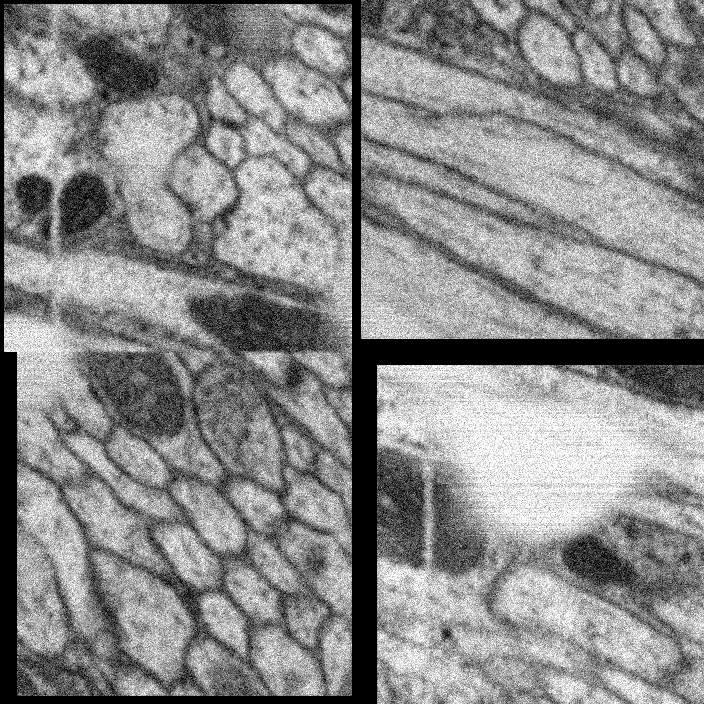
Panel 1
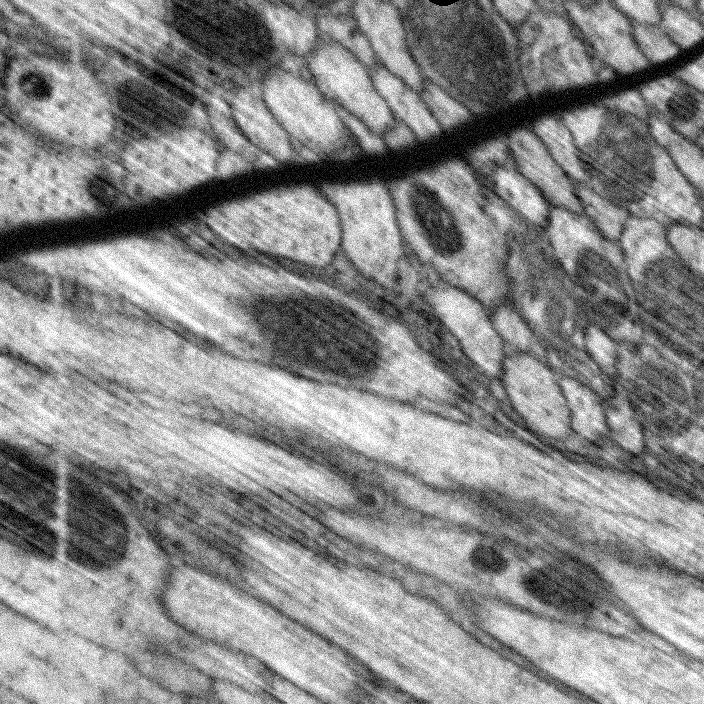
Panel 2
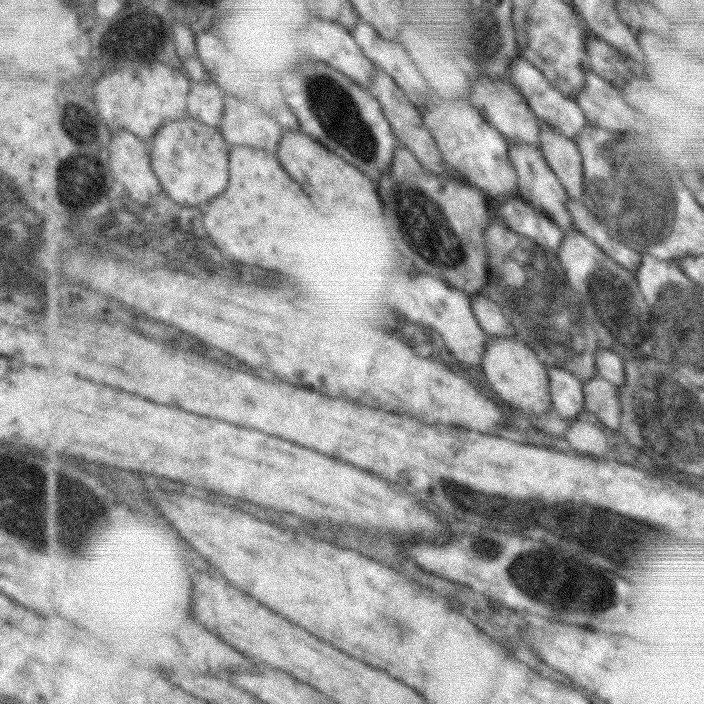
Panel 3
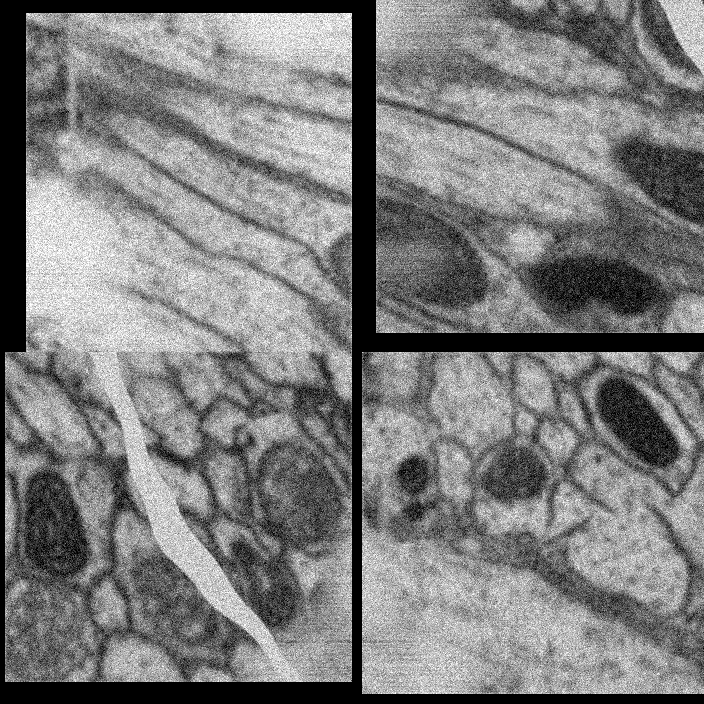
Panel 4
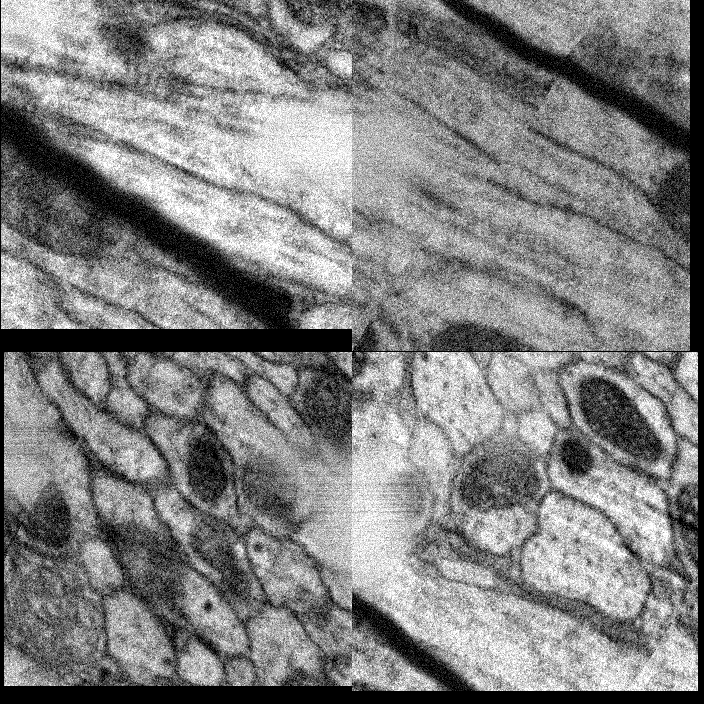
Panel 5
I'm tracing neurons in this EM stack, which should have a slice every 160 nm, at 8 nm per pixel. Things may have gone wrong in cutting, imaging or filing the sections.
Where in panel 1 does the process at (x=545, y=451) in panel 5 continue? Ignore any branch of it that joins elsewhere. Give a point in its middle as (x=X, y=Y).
(x=260, y=140)

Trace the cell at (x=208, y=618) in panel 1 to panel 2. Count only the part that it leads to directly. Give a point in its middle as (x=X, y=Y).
(x=511, y=185)

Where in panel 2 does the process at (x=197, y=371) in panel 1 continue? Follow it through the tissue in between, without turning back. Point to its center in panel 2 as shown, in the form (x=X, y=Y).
(x=512, y=0)

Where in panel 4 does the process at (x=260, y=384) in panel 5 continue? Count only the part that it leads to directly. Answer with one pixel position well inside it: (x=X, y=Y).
(x=318, y=426)

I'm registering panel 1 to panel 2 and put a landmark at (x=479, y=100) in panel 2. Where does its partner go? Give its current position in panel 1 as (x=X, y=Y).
(x=144, y=420)

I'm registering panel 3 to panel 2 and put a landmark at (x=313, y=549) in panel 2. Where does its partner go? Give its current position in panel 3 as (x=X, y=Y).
(x=303, y=545)

